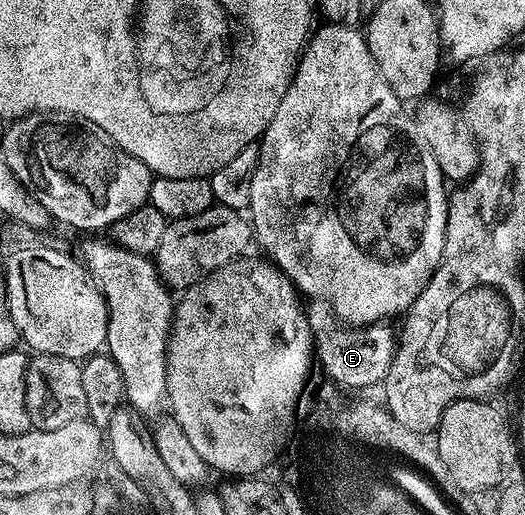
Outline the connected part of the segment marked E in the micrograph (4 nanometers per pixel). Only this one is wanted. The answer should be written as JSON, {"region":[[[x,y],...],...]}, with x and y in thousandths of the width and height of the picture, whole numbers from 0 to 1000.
{"region":[[[611,583],[590,584],[585,608],[602,701],[646,748],[667,750],[672,761],[684,761],[693,748],[731,744],[752,678],[752,649],[739,641],[739,631],[667,637],[636,617],[632,602]]]}

